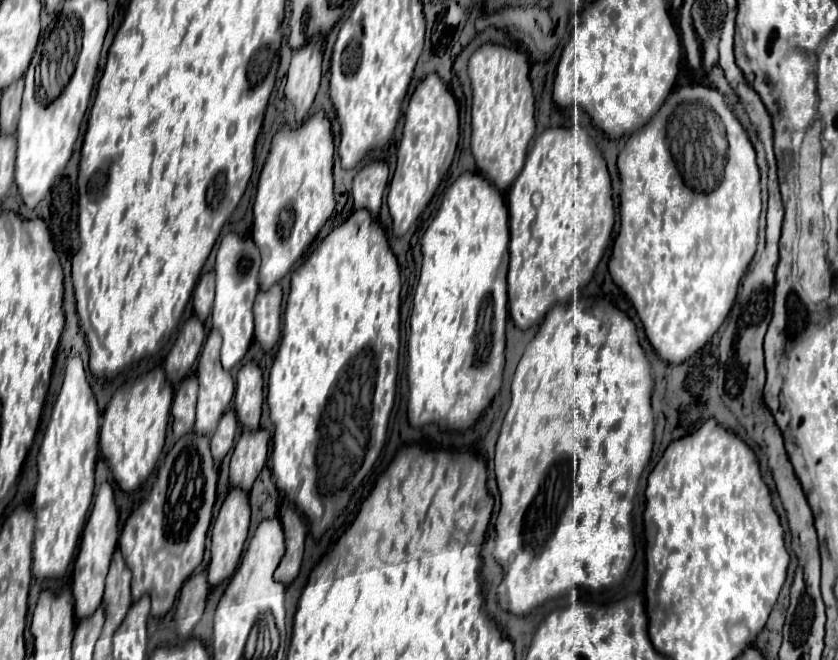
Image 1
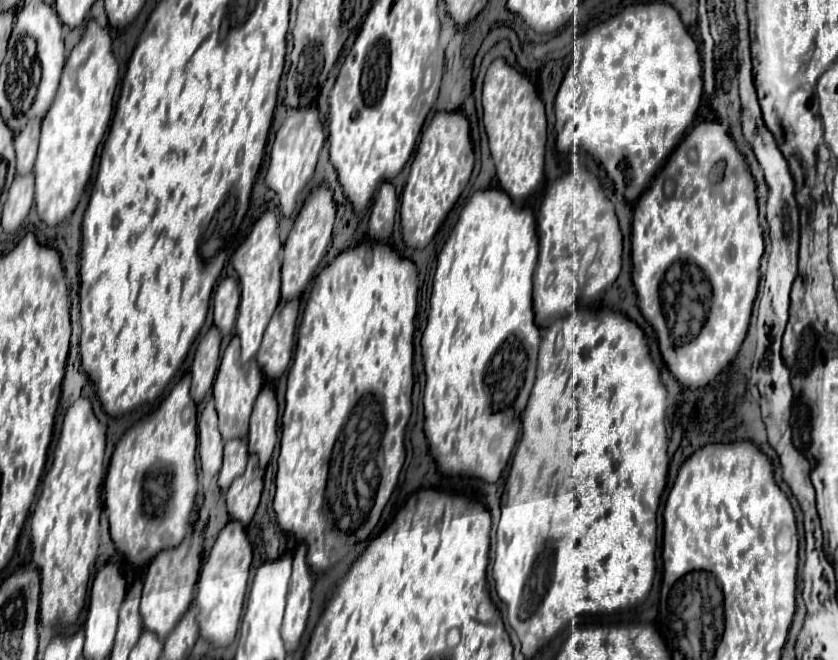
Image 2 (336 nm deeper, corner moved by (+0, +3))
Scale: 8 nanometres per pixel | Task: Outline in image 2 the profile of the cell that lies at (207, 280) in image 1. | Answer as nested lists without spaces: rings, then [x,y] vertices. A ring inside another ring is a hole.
[[[223,278],[217,284],[215,296],[213,296],[213,324],[223,334],[229,334],[233,330],[239,298],[241,294],[239,294],[239,286],[235,278]]]

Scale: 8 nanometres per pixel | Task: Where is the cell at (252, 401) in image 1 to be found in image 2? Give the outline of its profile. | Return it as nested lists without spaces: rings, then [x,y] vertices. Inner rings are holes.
[[[265,384],[253,404],[249,422],[249,452],[257,454],[261,468],[267,466],[277,442],[277,418],[279,412],[273,388]]]

